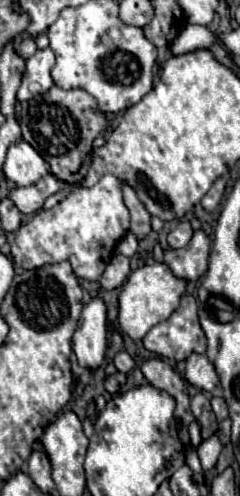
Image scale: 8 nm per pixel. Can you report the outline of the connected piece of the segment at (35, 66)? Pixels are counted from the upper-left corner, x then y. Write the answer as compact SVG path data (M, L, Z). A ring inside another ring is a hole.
M50 48L38 50L26 60L26 70L22 74L22 86L18 90L18 100L30 100L34 94L42 94L54 86L50 70L54 66L54 52Z

